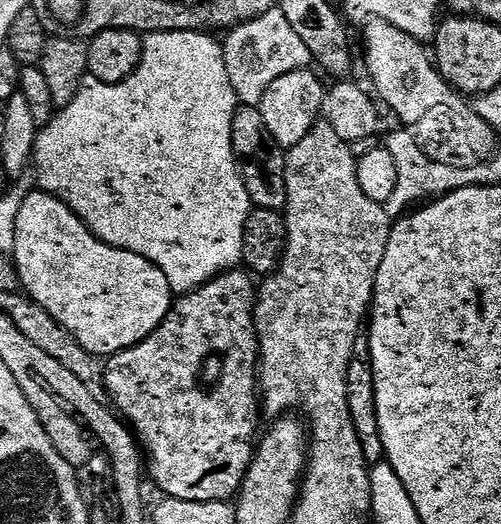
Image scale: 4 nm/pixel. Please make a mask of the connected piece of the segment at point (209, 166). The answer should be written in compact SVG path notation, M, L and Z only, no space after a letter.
M202 31L153 33L143 40L143 60L123 83L99 82L90 77L83 80L78 95L67 107L40 130L35 142L33 171L37 173L38 188L56 196L73 209L99 240L145 257L169 281L172 292L186 293L203 287L216 275L238 268L243 263L243 234L253 210L247 186L243 180L240 160L233 149L233 117L237 100L235 90L225 69L223 48L218 38Z

